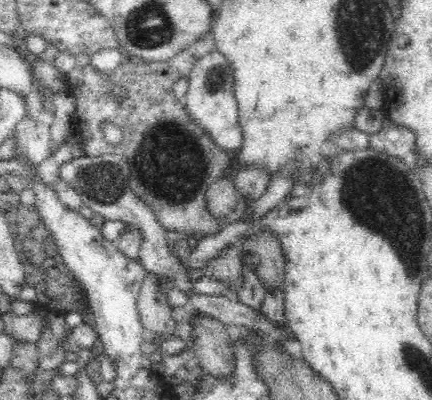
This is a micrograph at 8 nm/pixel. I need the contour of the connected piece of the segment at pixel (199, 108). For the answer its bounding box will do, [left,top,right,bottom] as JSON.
[184,49,243,152]

